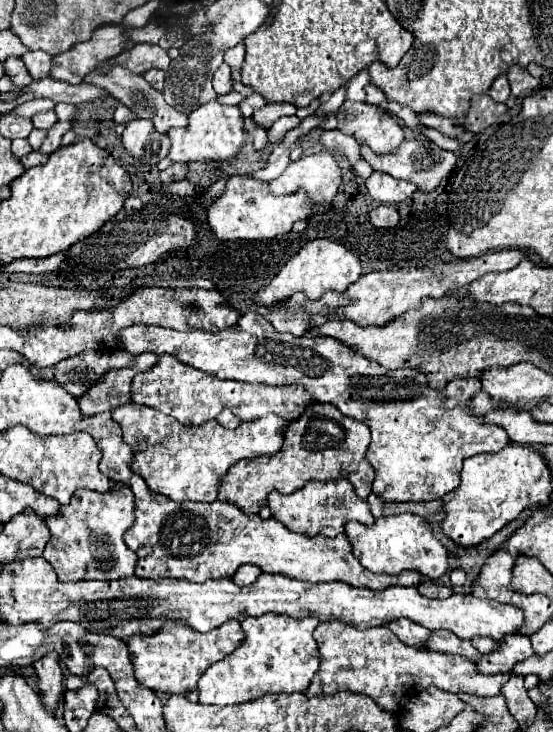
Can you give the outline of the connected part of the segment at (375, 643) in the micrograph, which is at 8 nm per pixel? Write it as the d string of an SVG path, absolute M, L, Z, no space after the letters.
M324 621L316 627L314 639L320 651L320 669L306 689L308 697L332 695L338 691L364 693L390 713L400 713L414 695L430 685L436 685L450 693L472 693L478 697L500 695L500 687L512 675L480 675L472 661L460 655L434 653L428 649L404 645L386 627L360 631L340 621Z

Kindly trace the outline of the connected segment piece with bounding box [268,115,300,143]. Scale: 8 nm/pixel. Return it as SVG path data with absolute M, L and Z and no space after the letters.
M292 115L292 117L280 117L280 119L270 127L270 137L268 137L268 141L270 141L270 143L282 141L284 135L286 135L290 129L294 129L298 123L300 123L300 119L298 119L296 115Z

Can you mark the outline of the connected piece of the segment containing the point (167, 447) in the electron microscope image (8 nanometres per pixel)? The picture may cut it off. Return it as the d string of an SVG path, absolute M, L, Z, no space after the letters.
M126 403L112 409L112 419L122 427L122 441L134 449L132 471L142 475L148 489L160 493L172 501L216 501L218 481L226 475L228 467L242 459L254 459L260 455L274 455L284 443L282 431L290 421L276 415L268 415L250 423L242 423L240 429L228 431L216 421L206 421L198 427L182 425L170 415L164 415L152 407L140 407Z

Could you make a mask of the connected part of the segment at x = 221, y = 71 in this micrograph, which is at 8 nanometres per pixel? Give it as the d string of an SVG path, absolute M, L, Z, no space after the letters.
M222 63L218 67L218 71L214 73L212 77L212 83L214 83L214 91L218 95L226 95L232 91L232 77L230 77L230 67L226 63Z

